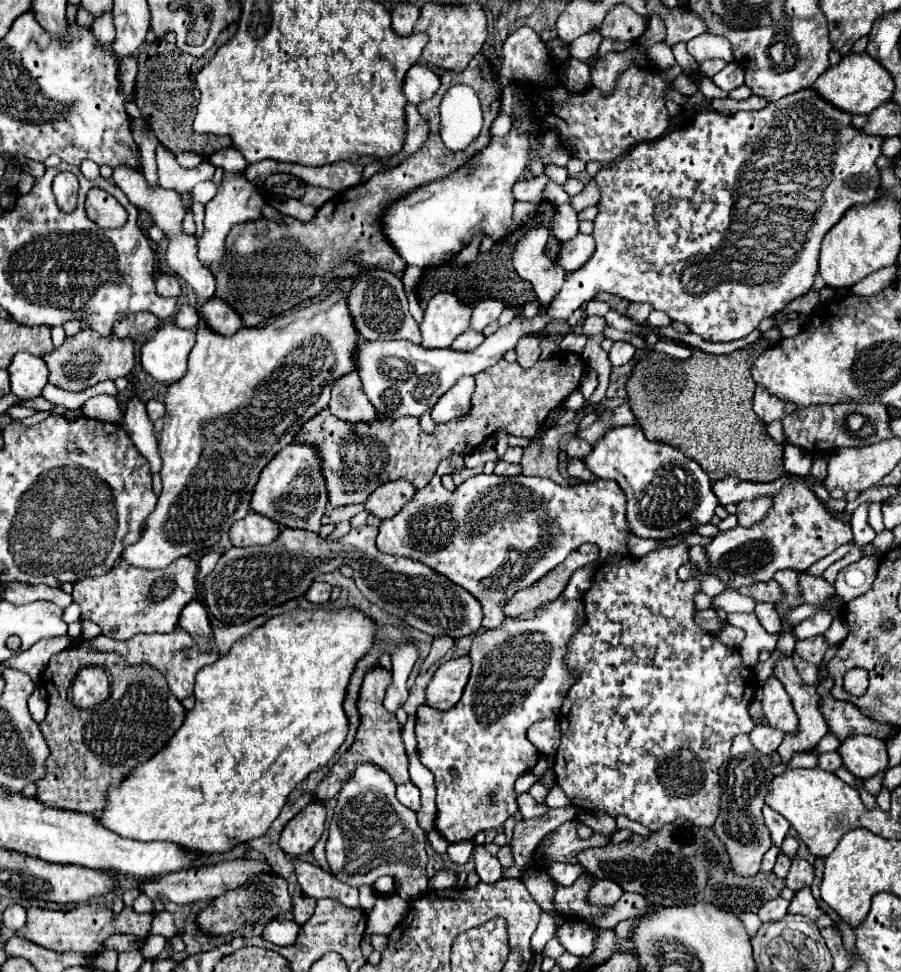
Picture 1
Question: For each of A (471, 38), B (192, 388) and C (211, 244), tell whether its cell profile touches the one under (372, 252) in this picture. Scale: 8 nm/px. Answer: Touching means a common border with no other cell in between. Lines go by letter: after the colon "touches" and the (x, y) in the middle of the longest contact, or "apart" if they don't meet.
A: touches (465, 68)
B: touches (252, 326)
C: touches (227, 236)

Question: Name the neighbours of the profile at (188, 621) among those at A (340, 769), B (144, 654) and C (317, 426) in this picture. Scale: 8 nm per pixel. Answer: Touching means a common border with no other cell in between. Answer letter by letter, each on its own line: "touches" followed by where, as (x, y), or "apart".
A: apart
B: touches (194, 640)
C: apart

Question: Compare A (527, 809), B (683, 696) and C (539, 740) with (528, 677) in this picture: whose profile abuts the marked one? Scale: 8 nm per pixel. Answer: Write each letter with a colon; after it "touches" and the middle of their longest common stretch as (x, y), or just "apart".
A: touches (517, 803)
B: touches (567, 662)
C: touches (529, 728)

